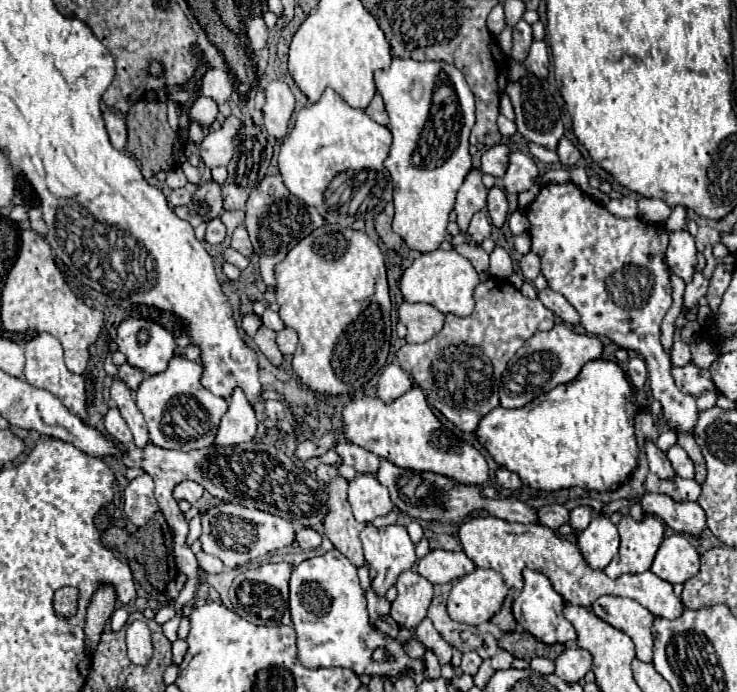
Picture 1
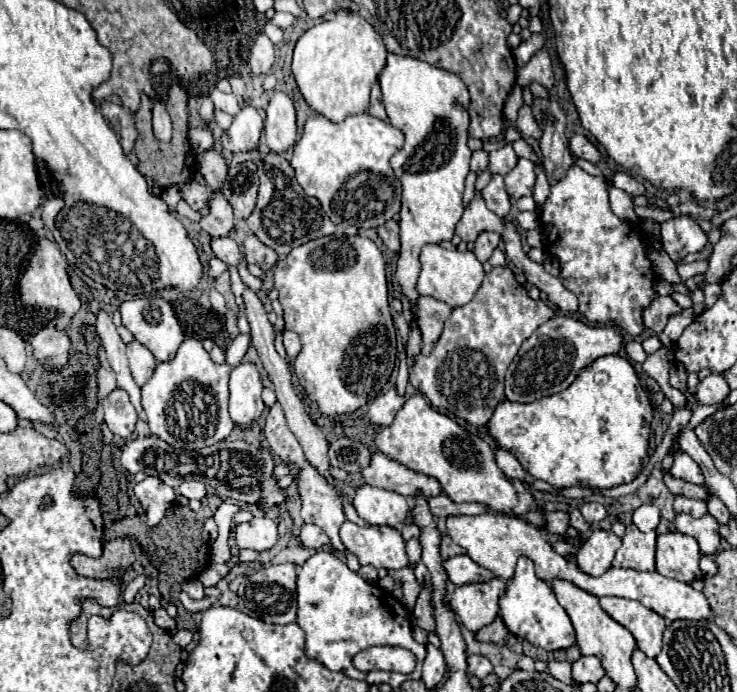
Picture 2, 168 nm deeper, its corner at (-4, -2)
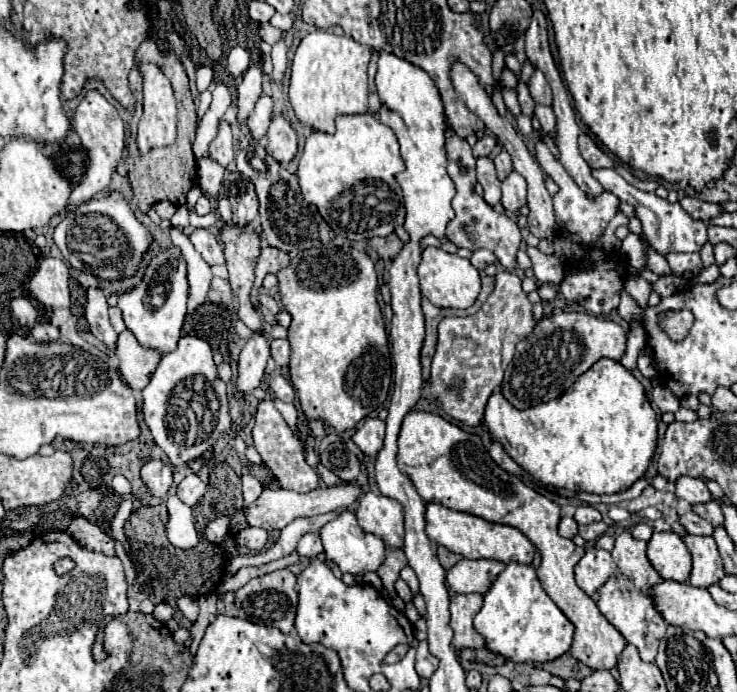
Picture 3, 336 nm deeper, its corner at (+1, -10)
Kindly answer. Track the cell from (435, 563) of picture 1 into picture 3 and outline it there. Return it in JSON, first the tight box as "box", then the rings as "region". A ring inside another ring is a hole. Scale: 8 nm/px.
{"box":[447,559,505,593],"region":[[[461,559],[447,571],[447,587],[453,593],[485,593],[505,563],[495,559]]]}

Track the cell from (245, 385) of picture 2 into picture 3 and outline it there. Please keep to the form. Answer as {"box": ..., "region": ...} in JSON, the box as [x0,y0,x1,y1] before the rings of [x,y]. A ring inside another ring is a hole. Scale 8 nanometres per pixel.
{"box":[235,329,269,397],"region":[[[263,329],[253,331],[239,355],[235,377],[235,389],[239,395],[245,397],[263,381],[267,359],[269,359],[269,341],[265,339],[265,331]]]}

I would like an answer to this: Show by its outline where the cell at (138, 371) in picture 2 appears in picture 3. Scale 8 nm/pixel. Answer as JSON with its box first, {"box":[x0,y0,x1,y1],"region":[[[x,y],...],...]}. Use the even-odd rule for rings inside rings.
{"box":[117,329,161,391],"region":[[[129,329],[119,333],[117,357],[119,357],[121,377],[127,381],[127,385],[133,391],[141,391],[149,383],[151,375],[155,373],[155,367],[161,361],[159,351],[141,347]]]}

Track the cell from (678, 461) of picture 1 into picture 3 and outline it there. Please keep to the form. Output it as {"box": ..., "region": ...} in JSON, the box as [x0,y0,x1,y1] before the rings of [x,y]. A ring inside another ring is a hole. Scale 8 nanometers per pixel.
{"box":[675,477,711,505],"region":[[[693,477],[677,479],[675,495],[679,499],[685,499],[689,505],[699,505],[699,503],[711,501],[711,493],[709,493],[707,485],[701,479],[693,479]]]}

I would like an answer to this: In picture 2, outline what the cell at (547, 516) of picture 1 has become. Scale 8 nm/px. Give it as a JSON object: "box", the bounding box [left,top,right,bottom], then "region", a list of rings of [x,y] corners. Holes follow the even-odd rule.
{"box":[570,509,590,535],"region":[[[578,509],[570,511],[570,527],[578,529],[582,535],[584,535],[586,531],[590,531],[590,523],[586,523],[586,521],[584,521],[584,517],[580,515],[580,511],[578,511]]]}

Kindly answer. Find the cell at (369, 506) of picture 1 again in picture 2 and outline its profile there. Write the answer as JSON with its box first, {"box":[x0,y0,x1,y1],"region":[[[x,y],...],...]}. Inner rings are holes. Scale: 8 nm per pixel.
{"box":[354,485,410,529],"region":[[[360,485],[356,489],[354,509],[370,525],[390,525],[396,529],[410,513],[406,497],[372,485]]]}

